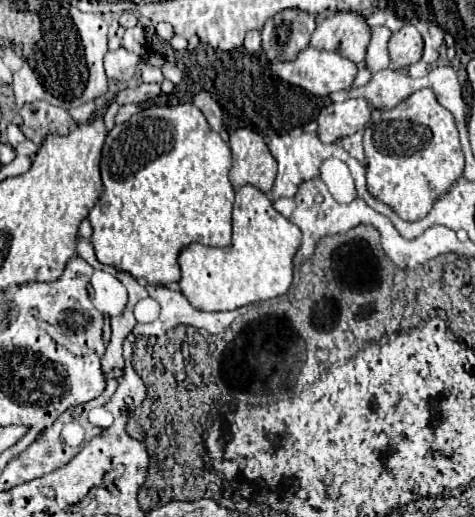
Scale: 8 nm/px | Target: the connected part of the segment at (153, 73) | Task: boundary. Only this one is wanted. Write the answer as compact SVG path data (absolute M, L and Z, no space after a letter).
M152 65L142 67L142 79L144 79L144 83L162 83L164 81L162 71L158 67L152 67Z

